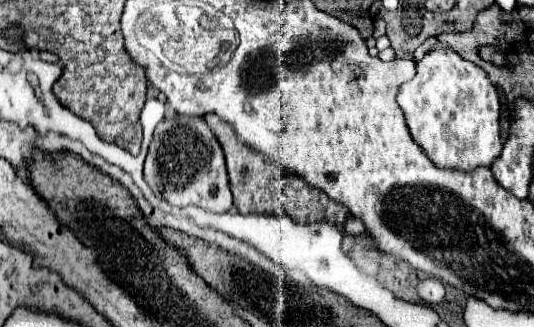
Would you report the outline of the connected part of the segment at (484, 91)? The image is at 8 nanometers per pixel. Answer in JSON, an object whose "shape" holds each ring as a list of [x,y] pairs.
{"shape":[[[436,48],[426,52],[424,58],[416,62],[416,76],[400,86],[398,104],[406,116],[406,124],[414,142],[426,152],[426,156],[436,166],[472,172],[478,166],[492,166],[492,162],[500,156],[500,94],[480,66],[464,60],[454,50]]]}

